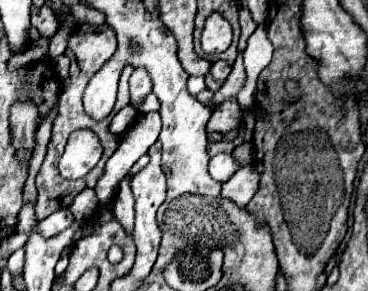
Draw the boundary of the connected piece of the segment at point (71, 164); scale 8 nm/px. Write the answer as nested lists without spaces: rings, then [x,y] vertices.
[[[90,129],[74,131],[68,137],[64,155],[60,157],[58,171],[64,179],[86,177],[102,157],[102,145]]]

